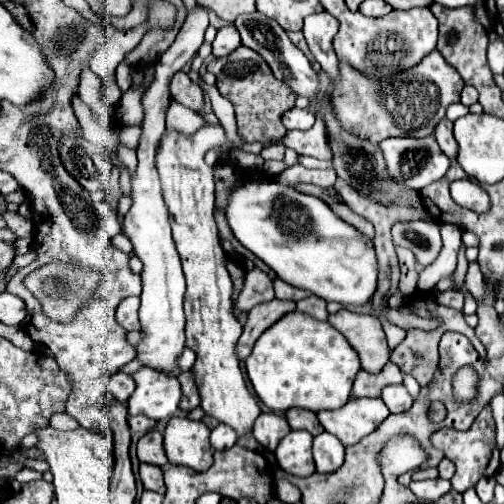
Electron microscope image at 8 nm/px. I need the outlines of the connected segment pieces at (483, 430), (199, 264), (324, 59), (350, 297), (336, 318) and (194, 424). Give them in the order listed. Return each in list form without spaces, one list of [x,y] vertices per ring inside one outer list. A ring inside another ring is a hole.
[[[485,407],[479,417],[473,421],[471,429],[467,431],[455,431],[455,429],[439,429],[431,435],[431,443],[443,451],[443,455],[447,459],[451,459],[455,463],[455,475],[451,477],[451,485],[455,491],[463,493],[465,489],[469,487],[475,487],[477,481],[483,477],[485,473],[485,467],[489,465],[491,461],[491,453],[495,448],[495,421],[493,421],[493,415],[491,415],[491,409]]]
[[[205,125],[203,129],[199,129],[191,137],[183,137],[179,133],[165,133],[163,143],[161,143],[161,151],[157,153],[157,171],[159,171],[161,187],[163,187],[163,201],[169,209],[169,223],[171,223],[171,231],[173,231],[173,241],[175,241],[177,253],[181,257],[183,273],[185,273],[185,279],[187,279],[187,291],[185,291],[185,301],[183,301],[185,337],[187,337],[185,345],[189,349],[193,349],[195,355],[197,355],[193,371],[195,371],[195,383],[199,385],[199,393],[201,393],[201,409],[207,415],[215,417],[219,423],[225,423],[225,425],[233,427],[237,437],[243,437],[243,435],[253,431],[253,423],[259,417],[261,409],[259,409],[257,401],[253,399],[253,395],[247,391],[247,385],[245,385],[241,369],[239,369],[239,357],[237,357],[235,347],[237,347],[237,341],[241,337],[243,325],[233,319],[233,311],[231,311],[233,283],[231,283],[231,277],[225,269],[225,251],[221,247],[215,217],[213,217],[215,179],[213,179],[213,169],[203,161],[205,153],[211,147],[225,145],[225,143],[231,149],[235,149],[235,145],[225,139],[223,127],[215,127],[215,125]]]
[[[327,11],[309,15],[303,25],[303,35],[307,39],[309,51],[313,53],[315,61],[323,69],[327,69],[333,86],[338,83],[339,74],[339,60],[332,45],[337,29],[339,29],[339,21],[333,15],[329,15]]]
[[[259,179],[241,185],[231,195],[225,215],[241,245],[253,251],[259,259],[263,259],[289,285],[307,289],[313,295],[325,301],[341,303],[343,307],[365,305],[373,297],[379,277],[379,265],[377,265],[377,253],[373,241],[367,239],[363,233],[359,233],[353,225],[339,219],[323,199],[299,193],[297,189],[287,189],[277,181]]]
[[[339,309],[335,315],[329,315],[327,323],[349,341],[349,345],[359,353],[361,367],[369,373],[379,373],[379,369],[389,361],[387,339],[377,317]]]
[[[173,417],[165,429],[165,455],[171,465],[185,465],[193,471],[207,471],[213,465],[209,429],[201,421]]]

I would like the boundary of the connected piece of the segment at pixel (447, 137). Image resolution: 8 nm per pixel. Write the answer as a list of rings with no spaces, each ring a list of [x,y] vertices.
[[[441,119],[441,123],[435,127],[435,139],[437,139],[441,151],[443,151],[449,159],[457,157],[457,141],[455,141],[455,137],[453,137],[453,123],[451,123],[451,121]]]

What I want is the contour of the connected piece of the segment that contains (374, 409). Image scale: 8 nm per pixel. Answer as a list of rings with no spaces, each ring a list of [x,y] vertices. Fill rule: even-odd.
[[[351,397],[341,409],[319,411],[317,419],[327,433],[335,435],[345,447],[355,445],[361,437],[375,431],[389,415],[381,399]]]

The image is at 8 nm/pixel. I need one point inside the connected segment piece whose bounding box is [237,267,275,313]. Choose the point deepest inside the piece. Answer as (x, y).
(258, 288)

